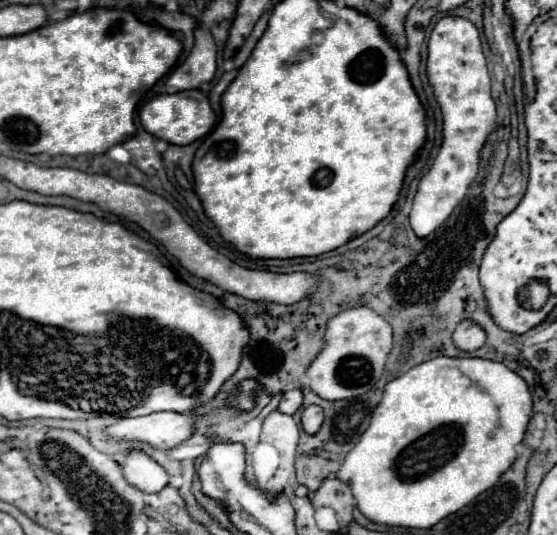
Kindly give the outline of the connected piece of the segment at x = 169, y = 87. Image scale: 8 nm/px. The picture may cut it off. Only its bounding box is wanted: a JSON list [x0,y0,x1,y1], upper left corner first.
[166,27,216,93]

